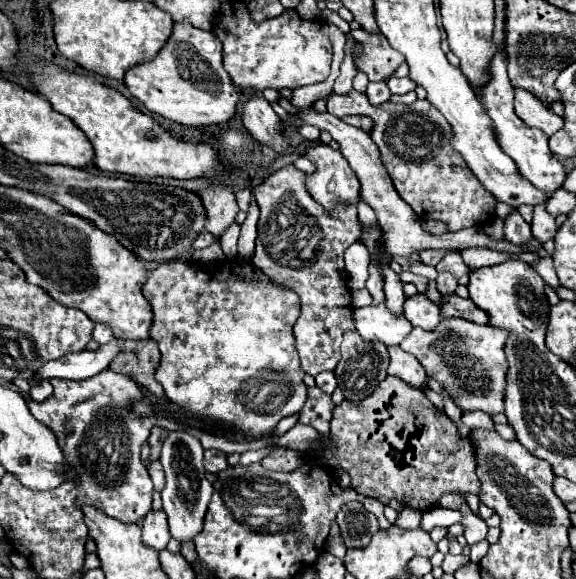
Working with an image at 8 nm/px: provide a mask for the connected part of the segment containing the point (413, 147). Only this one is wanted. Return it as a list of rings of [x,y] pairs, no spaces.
[[[350,90],[344,96],[332,94],[328,98],[328,112],[336,118],[356,114],[370,116],[374,120],[370,138],[376,142],[382,164],[388,170],[400,198],[412,206],[418,218],[444,220],[450,230],[456,232],[468,228],[472,218],[490,218],[490,212],[494,212],[496,198],[492,198],[468,166],[464,166],[462,154],[456,154],[450,144],[452,130],[448,122],[434,106],[430,106],[428,100],[416,100],[414,104],[384,102],[380,106],[372,106],[366,94]]]

